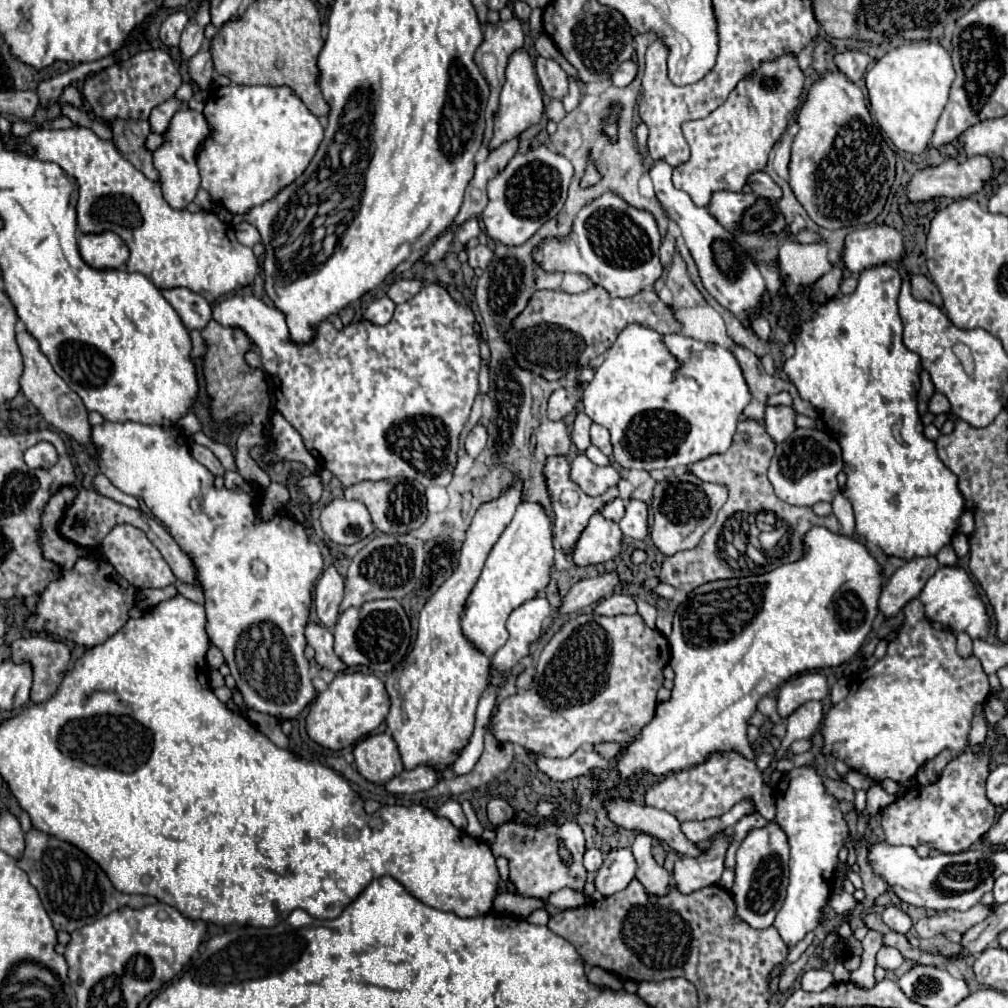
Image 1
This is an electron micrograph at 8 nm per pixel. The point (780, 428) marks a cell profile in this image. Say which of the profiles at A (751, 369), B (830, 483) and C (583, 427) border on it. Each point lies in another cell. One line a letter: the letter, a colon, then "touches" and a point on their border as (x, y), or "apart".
A: touches (763, 413)
B: touches (787, 437)
C: apart

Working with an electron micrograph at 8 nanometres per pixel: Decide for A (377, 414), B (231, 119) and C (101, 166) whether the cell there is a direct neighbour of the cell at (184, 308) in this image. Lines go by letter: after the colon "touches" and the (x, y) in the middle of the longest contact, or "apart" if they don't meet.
A: touches (211, 312)
B: apart
C: touches (192, 291)

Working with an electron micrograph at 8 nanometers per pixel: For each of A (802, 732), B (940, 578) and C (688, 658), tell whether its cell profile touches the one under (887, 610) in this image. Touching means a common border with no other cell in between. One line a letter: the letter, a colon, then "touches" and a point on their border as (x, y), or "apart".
A: apart
B: touches (927, 581)
C: touches (878, 598)

